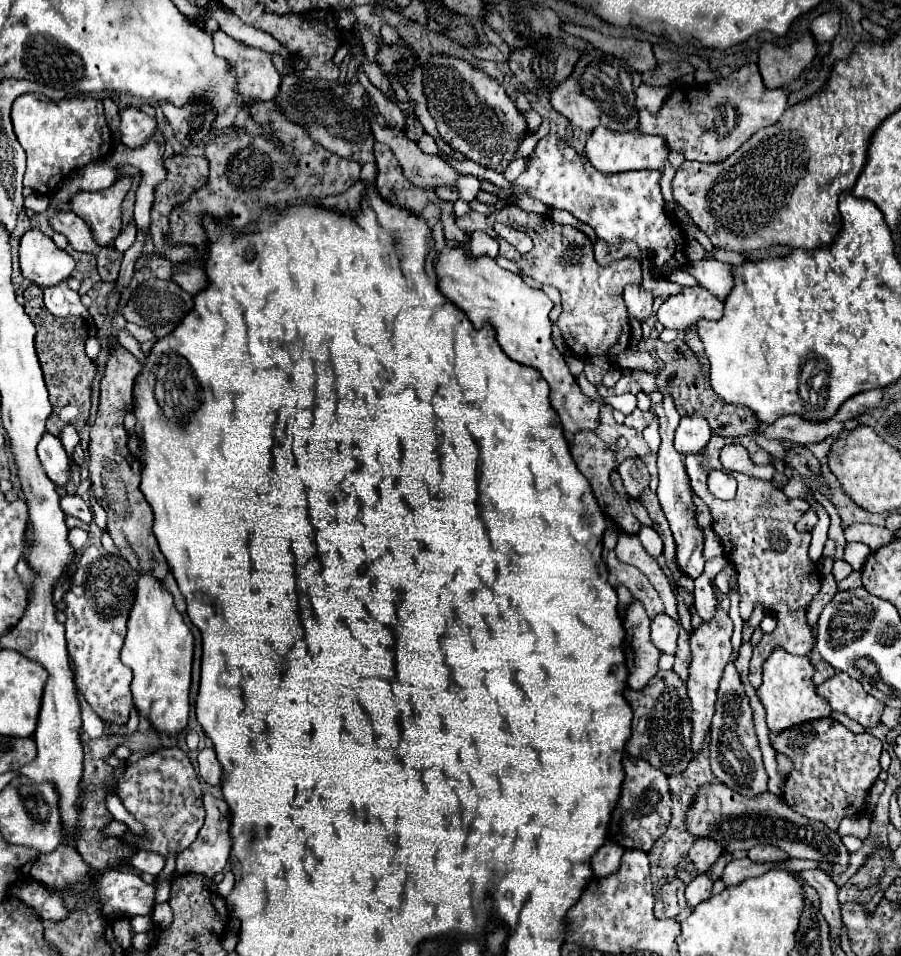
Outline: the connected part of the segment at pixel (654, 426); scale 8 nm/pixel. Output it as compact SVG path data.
M654 417L654 419L652 419L652 423L650 423L650 425L648 425L646 429L644 429L644 439L646 439L648 447L652 449L652 453L656 453L656 451L658 451L658 447L660 447L660 445L656 443L656 435L658 435L658 425L660 425L660 423L658 423L658 417Z

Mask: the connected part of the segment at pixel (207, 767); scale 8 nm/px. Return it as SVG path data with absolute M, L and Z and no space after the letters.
M202 749L198 755L198 771L202 775L202 779L210 785L218 785L220 783L220 775L222 775L222 765L216 759L214 749Z

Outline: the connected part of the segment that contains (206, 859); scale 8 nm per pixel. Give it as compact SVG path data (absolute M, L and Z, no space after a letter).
M206 793L204 795L204 809L206 809L206 819L204 819L204 827L200 829L196 841L180 853L180 857L176 857L176 871L180 873L202 873L208 877L214 877L216 873L220 873L230 857L230 835L228 835L228 827L230 827L230 811L224 799L216 799L214 795Z

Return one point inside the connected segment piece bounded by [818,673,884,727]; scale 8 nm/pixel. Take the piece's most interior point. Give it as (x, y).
(846, 695)

